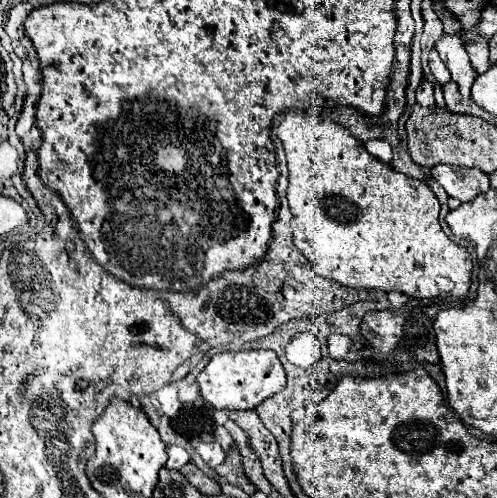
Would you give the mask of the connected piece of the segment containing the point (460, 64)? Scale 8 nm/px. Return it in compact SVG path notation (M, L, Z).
M458 34L442 36L436 42L436 50L440 52L440 58L444 60L444 64L448 66L448 70L452 74L452 80L456 84L460 84L460 94L464 98L470 98L470 88L472 88L472 84L474 84L478 74L470 66L468 52L464 50L460 36Z

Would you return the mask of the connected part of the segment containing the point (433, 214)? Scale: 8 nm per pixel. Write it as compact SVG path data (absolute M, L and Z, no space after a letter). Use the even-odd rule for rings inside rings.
M286 112L276 128L288 160L288 202L292 210L294 246L314 264L316 274L336 280L346 288L396 290L414 298L466 296L470 288L472 258L464 246L454 244L440 228L438 198L430 188L406 174L396 172L368 154L338 122L320 116Z

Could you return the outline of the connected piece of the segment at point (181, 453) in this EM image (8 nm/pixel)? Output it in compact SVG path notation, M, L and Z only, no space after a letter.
M168 446L168 462L166 462L166 468L174 468L174 470L180 470L188 460L190 460L190 456L188 456L188 452L184 450L184 448L180 448L180 446Z

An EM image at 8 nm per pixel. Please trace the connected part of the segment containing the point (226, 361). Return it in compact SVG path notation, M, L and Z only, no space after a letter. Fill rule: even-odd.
M244 350L214 354L208 366L196 376L200 396L214 406L230 410L254 410L266 398L286 388L286 372L272 350Z

